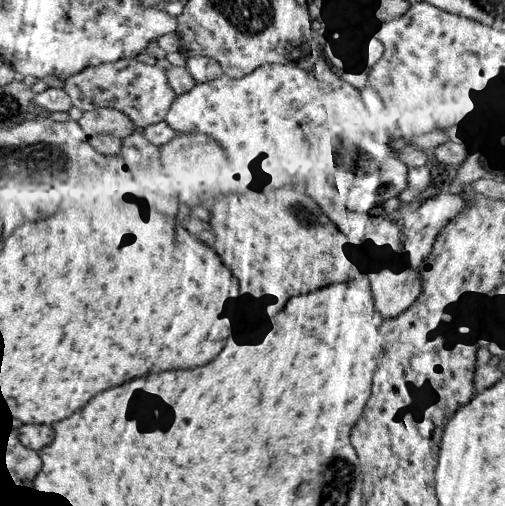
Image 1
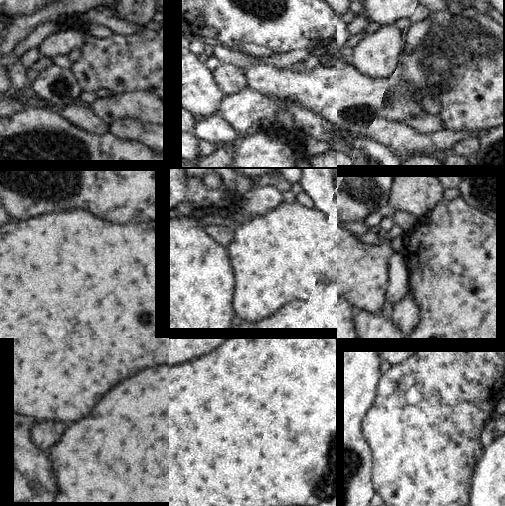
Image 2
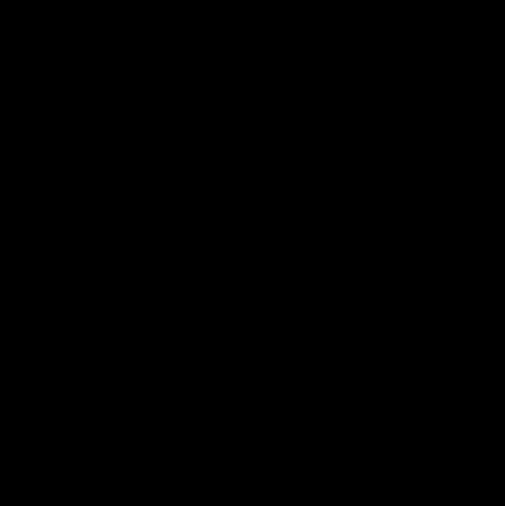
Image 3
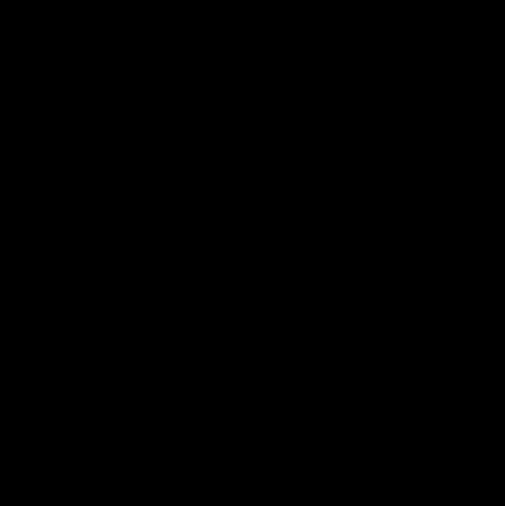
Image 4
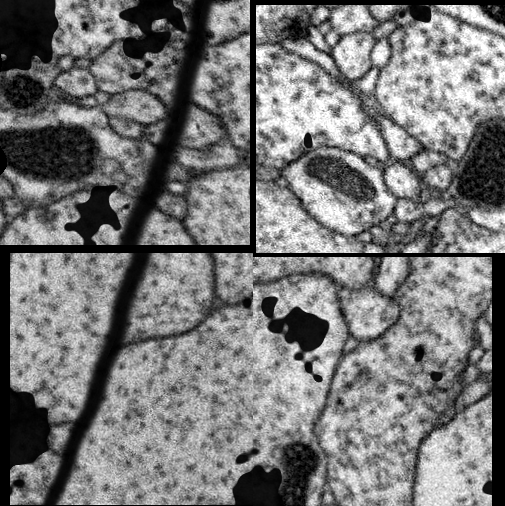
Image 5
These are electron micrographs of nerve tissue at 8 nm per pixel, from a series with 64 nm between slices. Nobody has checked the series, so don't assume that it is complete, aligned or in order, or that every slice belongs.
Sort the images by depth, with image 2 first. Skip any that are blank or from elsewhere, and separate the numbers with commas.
2, 5, 1

